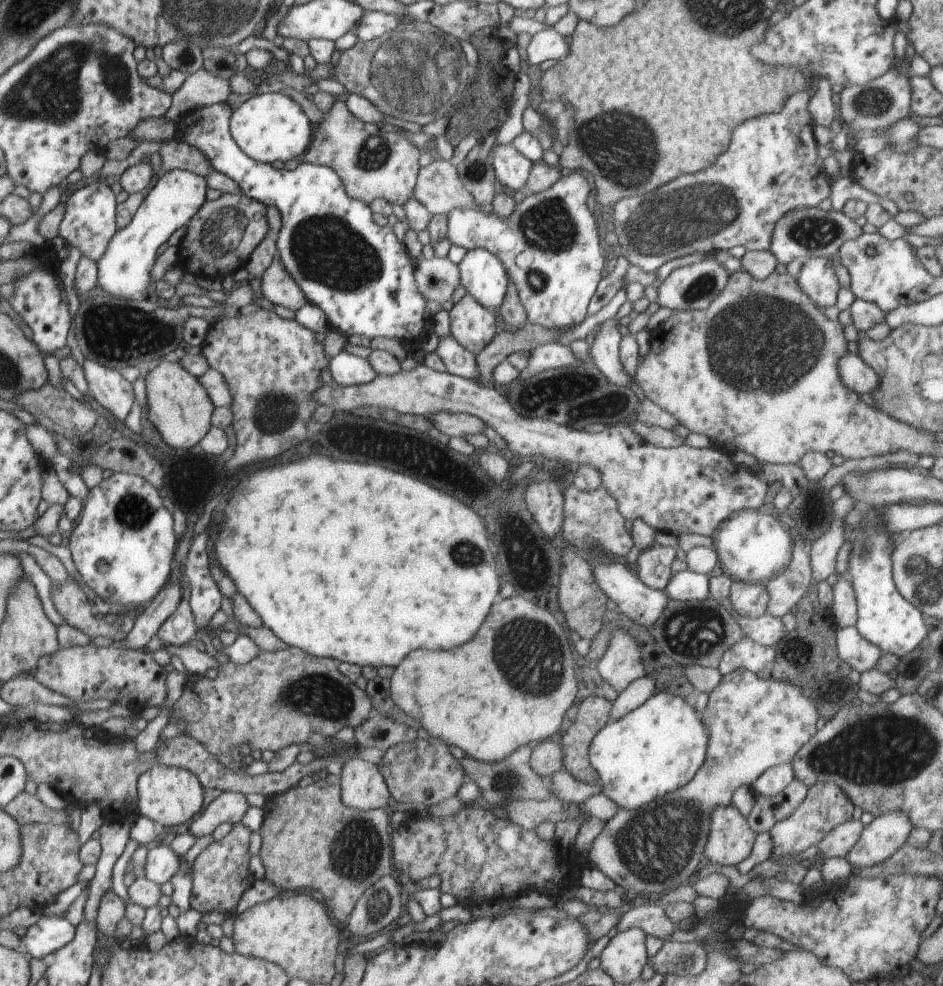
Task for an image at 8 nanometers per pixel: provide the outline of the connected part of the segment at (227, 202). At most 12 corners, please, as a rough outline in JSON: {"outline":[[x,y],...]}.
{"outline":[[244,194],[204,203],[179,265],[222,280],[270,232],[267,205]]}

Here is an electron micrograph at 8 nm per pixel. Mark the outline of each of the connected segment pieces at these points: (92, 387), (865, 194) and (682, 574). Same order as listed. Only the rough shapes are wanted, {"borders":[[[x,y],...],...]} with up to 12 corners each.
{"borders":[[[90,359],[83,373],[90,396],[124,422],[133,383]],[[852,176],[832,181],[832,210],[842,211],[849,200],[880,204],[878,195]],[[690,569],[669,579],[668,596],[701,601],[709,596],[709,575]]]}

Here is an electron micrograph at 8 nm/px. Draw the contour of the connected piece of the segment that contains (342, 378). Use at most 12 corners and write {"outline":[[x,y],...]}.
{"outline":[[345,350],[329,370],[343,387],[365,385],[378,376],[368,358]]}

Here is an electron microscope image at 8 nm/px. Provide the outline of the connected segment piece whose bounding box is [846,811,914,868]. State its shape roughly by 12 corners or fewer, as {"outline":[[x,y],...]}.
{"outline":[[904,811],[865,825],[846,858],[852,867],[883,863],[913,827]]}

